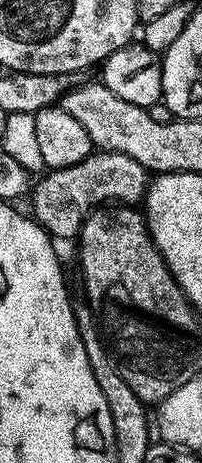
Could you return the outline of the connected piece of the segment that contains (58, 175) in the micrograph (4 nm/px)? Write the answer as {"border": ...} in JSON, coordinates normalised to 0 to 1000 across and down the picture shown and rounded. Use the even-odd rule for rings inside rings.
{"border":[[[475,322],[421,346],[401,346],[401,354],[361,354],[342,363],[297,367],[238,365],[193,387],[203,387],[198,393],[178,402],[168,395],[144,419],[153,445],[173,451],[163,469],[252,508],[257,516],[297,518],[292,514],[366,516],[386,508],[391,495],[406,492],[411,477],[446,467],[460,454],[495,451],[515,441],[569,438],[663,447],[673,441],[703,438],[728,423],[738,371],[698,354],[678,354],[678,346],[658,346],[658,337],[619,337],[574,324]]]}

